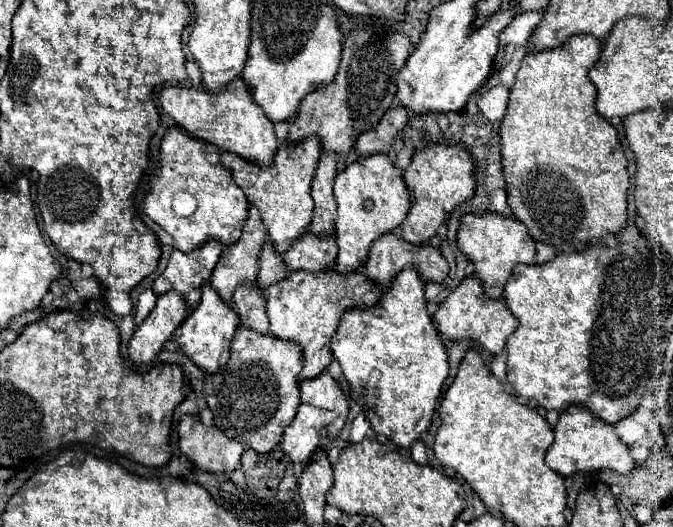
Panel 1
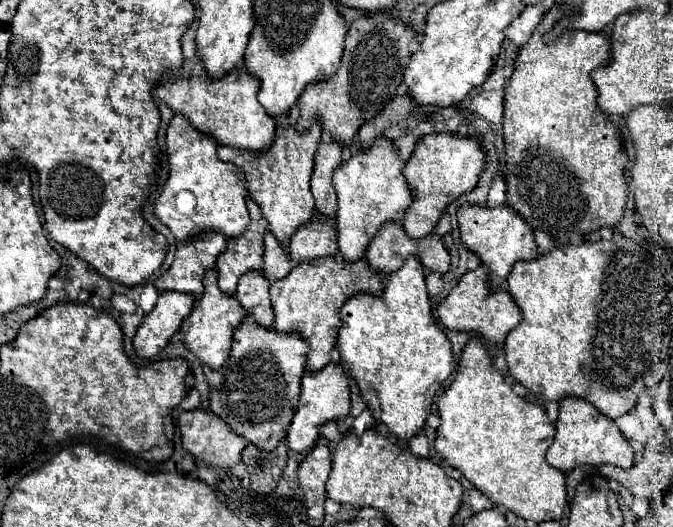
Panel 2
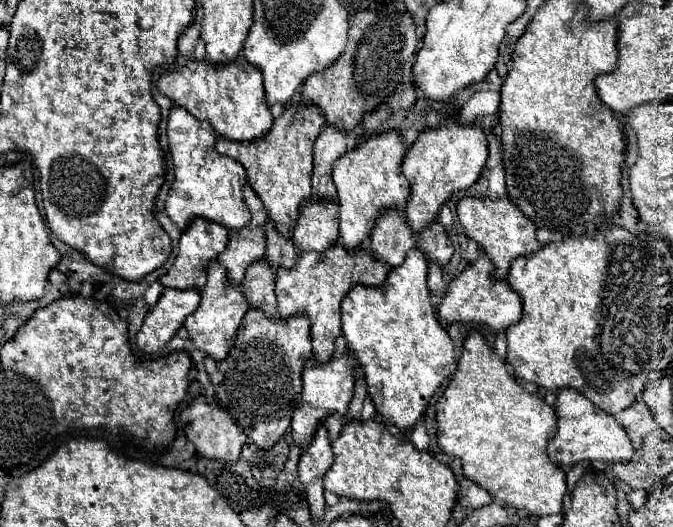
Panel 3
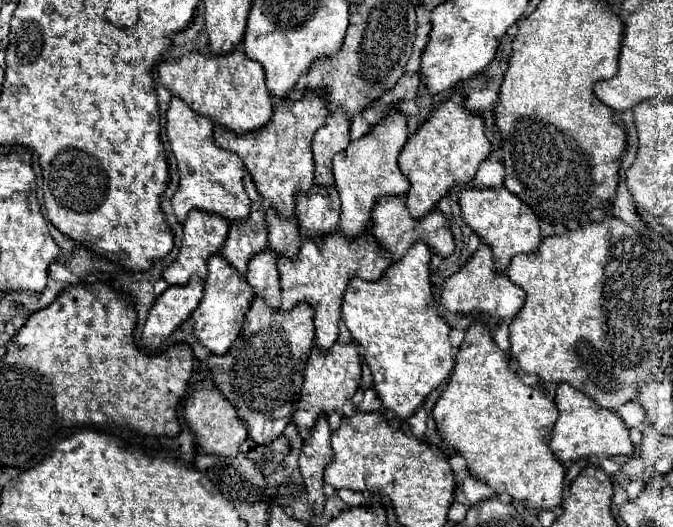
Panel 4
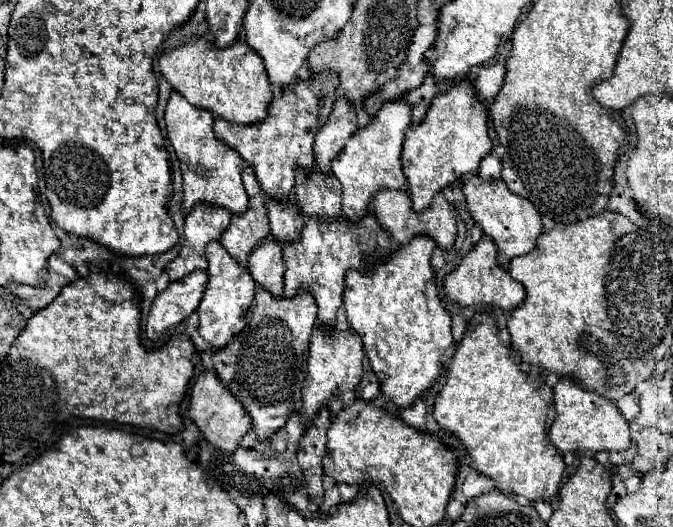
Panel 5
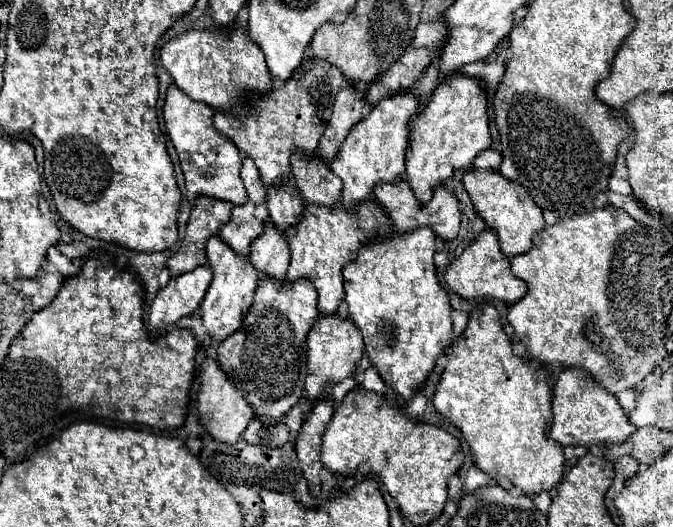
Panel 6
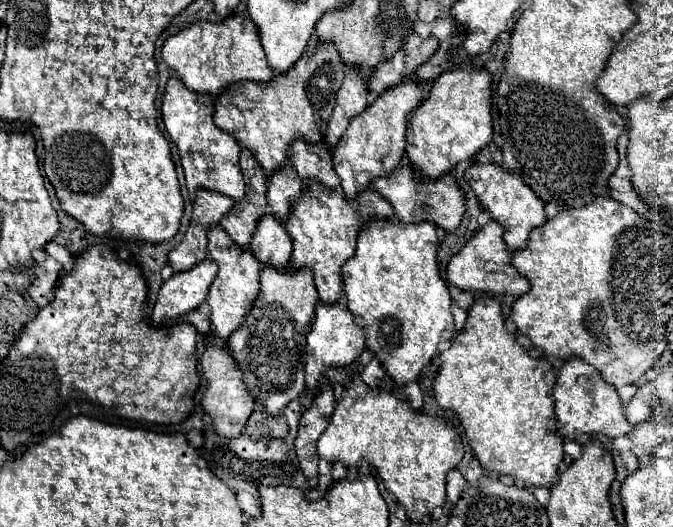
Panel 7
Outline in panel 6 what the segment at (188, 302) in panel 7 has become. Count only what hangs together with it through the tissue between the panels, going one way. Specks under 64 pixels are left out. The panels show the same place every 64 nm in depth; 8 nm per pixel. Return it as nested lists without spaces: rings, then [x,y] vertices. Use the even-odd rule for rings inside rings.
[[[200,266],[194,272],[170,278],[166,288],[160,288],[148,316],[148,330],[160,332],[166,326],[190,316],[202,302],[212,280],[210,266]]]

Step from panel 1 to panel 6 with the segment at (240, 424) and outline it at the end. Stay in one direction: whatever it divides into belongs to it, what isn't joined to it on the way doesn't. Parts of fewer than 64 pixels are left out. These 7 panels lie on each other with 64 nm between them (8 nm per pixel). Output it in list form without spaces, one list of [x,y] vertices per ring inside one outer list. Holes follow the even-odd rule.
[[[262,278],[254,294],[254,304],[244,318],[244,326],[218,346],[216,360],[220,368],[230,376],[264,426],[282,422],[286,412],[302,398],[306,378],[306,334],[318,320],[316,304],[318,294],[304,278],[296,282],[286,280],[284,286]]]

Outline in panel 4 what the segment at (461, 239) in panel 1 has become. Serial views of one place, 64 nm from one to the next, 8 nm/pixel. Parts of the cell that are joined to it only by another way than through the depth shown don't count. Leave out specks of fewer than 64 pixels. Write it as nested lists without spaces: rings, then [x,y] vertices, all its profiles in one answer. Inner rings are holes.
[[[466,186],[466,190],[460,192],[460,210],[464,222],[472,228],[472,232],[478,234],[484,244],[490,246],[494,256],[494,266],[500,274],[506,274],[506,268],[514,256],[536,252],[542,242],[536,216],[532,214],[532,210],[528,210],[524,202],[520,202],[506,188],[488,190],[488,188]]]

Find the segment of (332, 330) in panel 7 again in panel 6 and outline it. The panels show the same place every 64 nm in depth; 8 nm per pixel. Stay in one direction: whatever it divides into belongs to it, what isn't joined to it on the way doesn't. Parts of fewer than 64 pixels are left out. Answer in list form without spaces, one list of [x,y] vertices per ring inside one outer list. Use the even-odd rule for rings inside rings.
[[[326,314],[320,316],[320,320],[308,332],[308,376],[304,382],[306,398],[310,402],[316,402],[322,398],[324,388],[328,384],[338,384],[344,382],[346,378],[352,378],[362,360],[362,354],[364,354],[362,334],[350,320]]]

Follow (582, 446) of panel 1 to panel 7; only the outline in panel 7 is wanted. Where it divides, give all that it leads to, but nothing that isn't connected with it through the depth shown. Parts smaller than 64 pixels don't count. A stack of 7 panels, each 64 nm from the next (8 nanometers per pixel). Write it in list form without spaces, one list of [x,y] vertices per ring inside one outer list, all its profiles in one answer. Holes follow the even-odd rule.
[[[570,358],[560,368],[556,386],[554,386],[554,412],[558,422],[558,434],[570,440],[594,438],[598,434],[614,440],[626,436],[632,430],[632,424],[626,420],[622,402],[612,386],[608,386],[602,376],[582,360]]]

